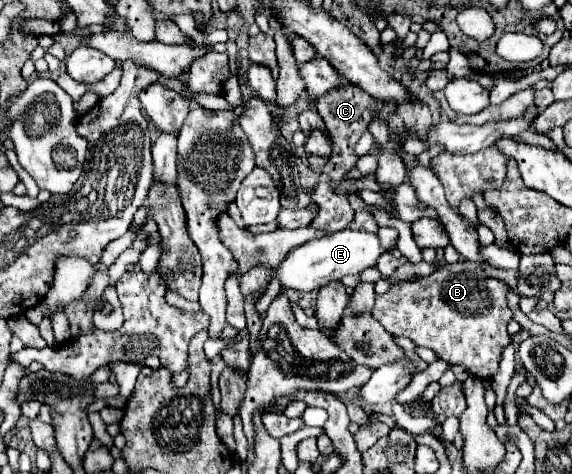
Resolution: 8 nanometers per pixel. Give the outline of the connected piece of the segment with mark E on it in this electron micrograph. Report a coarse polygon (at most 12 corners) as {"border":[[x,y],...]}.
{"border":[[344,229],[294,249],[276,269],[240,277],[246,295],[270,285],[318,291],[374,267],[376,233]]}

